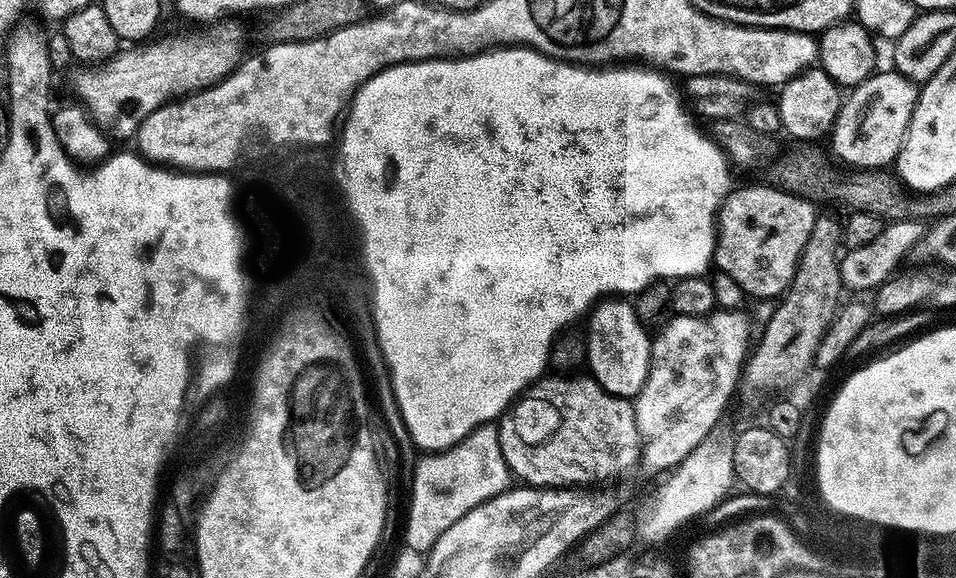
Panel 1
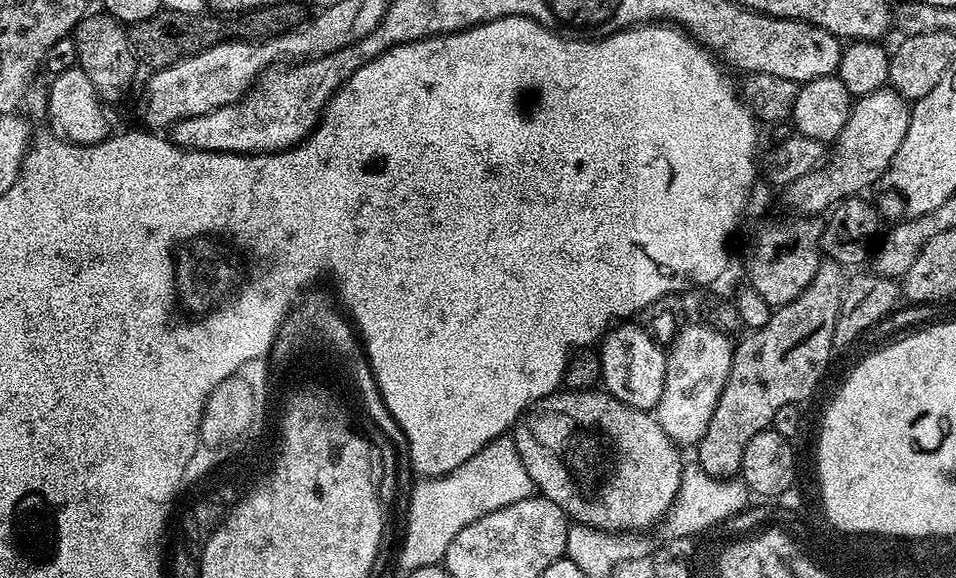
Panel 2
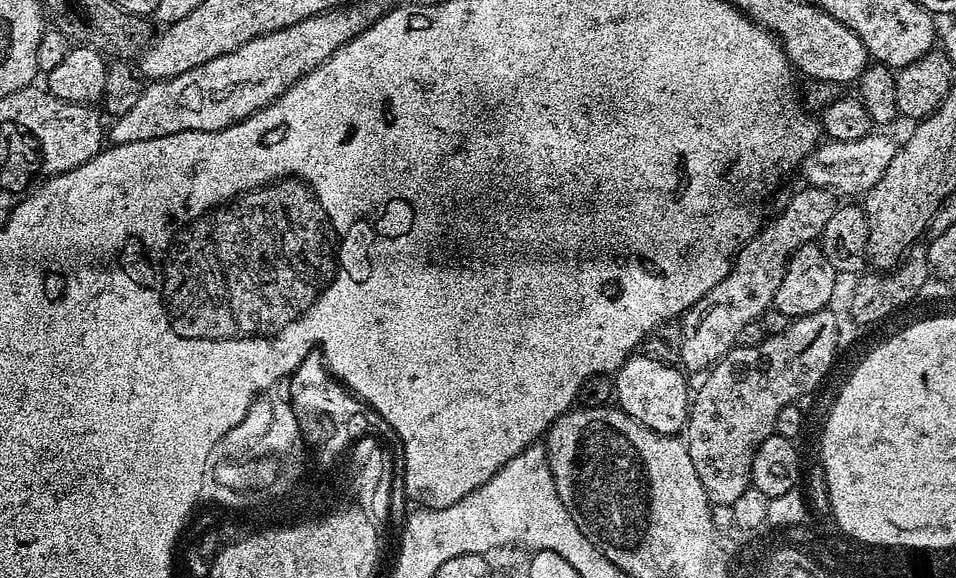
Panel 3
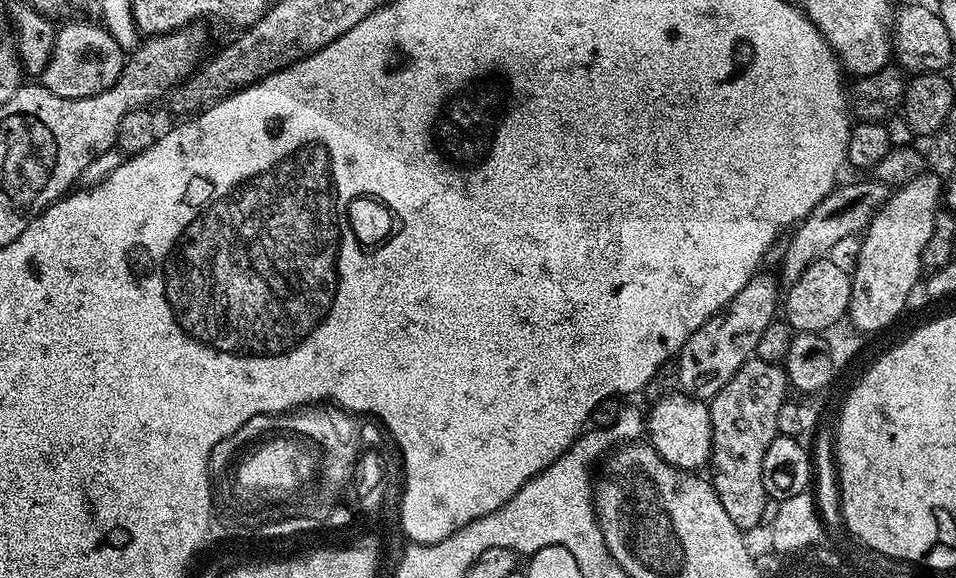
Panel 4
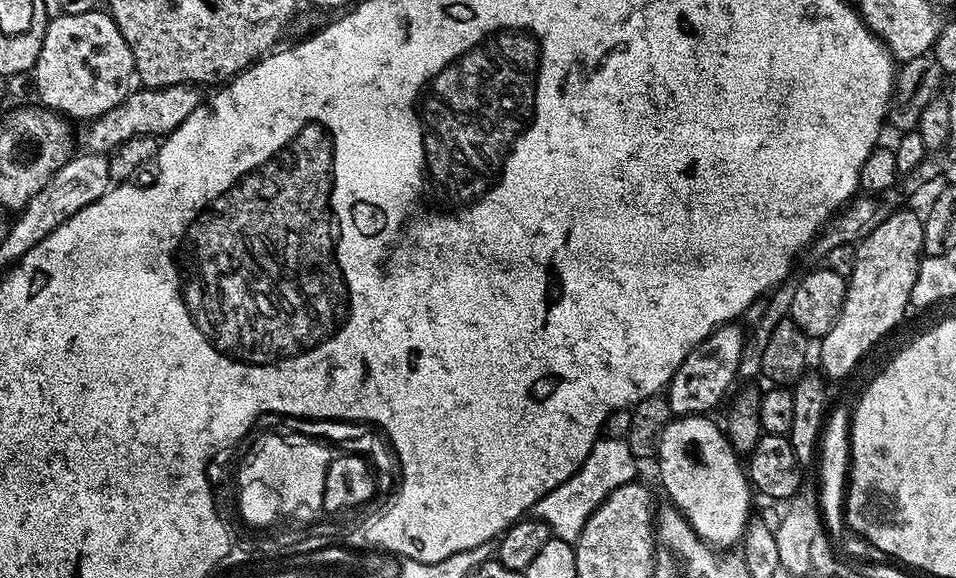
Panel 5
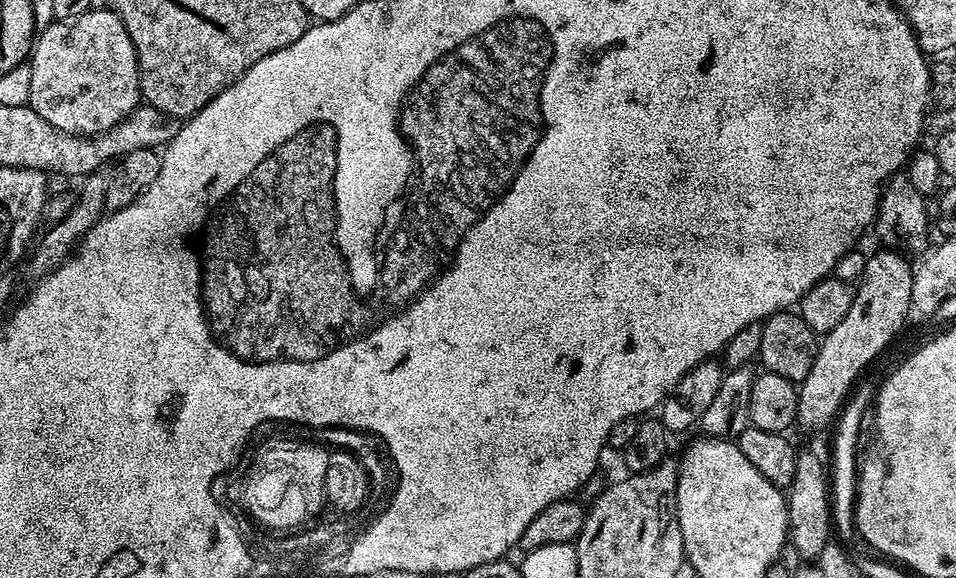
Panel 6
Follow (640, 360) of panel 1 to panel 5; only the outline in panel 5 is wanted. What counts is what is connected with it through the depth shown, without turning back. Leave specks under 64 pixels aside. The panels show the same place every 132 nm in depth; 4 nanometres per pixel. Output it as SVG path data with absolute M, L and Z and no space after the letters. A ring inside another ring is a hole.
M697 414L676 416L668 421L661 434L658 453L660 480L664 483L665 494L672 499L669 501L688 519L692 529L707 544L728 550L744 539L744 530L753 515L754 489L725 429L708 419L712 418Z

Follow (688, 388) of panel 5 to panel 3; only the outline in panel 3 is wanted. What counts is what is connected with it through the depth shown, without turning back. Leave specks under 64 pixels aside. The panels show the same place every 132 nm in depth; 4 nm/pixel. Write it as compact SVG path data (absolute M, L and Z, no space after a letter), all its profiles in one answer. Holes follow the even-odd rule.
M802 188L801 192L794 193L785 202L784 209L769 224L767 221L737 251L726 278L702 294L702 298L698 298L698 302L694 302L684 313L679 325L682 336L679 363L689 373L703 373L711 369L730 349L737 347L739 340L736 339L750 324L755 325L768 308L773 307L778 286L784 277L784 268L792 253L803 244L821 239L823 228L837 208L837 197L826 188Z

